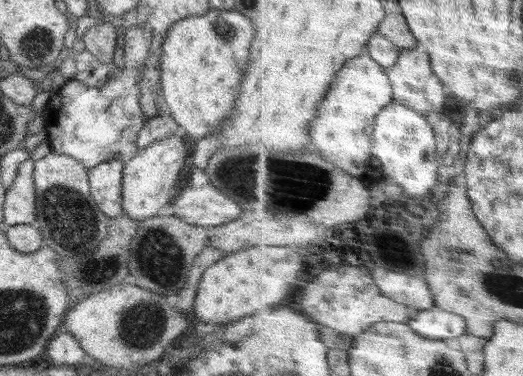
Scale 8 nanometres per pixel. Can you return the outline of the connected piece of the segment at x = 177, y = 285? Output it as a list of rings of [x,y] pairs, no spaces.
[[[175,215],[153,216],[140,221],[132,236],[129,252],[129,272],[141,288],[161,296],[177,294],[184,286],[195,258],[208,240],[207,230],[177,218]]]

